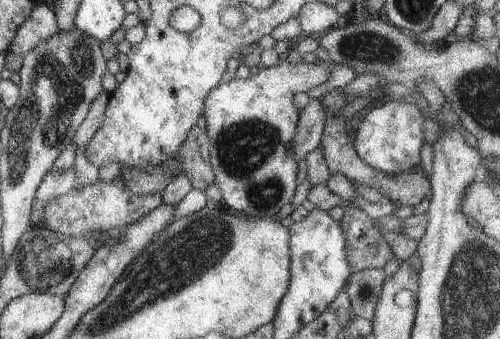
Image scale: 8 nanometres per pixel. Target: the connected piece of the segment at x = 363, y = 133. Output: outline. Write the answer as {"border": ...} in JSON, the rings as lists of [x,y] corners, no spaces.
{"border":[[[395,101],[382,107],[371,109],[357,127],[354,148],[357,155],[373,169],[386,174],[404,172],[409,168],[421,165],[419,151],[425,143],[423,139],[423,113],[416,104]]]}

